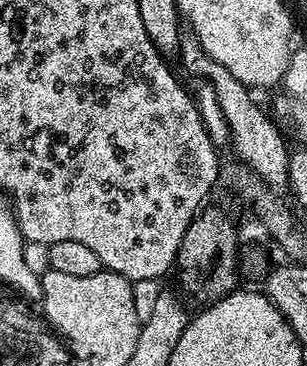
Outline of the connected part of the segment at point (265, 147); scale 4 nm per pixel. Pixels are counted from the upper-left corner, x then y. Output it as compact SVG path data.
M183 31L179 34L178 58L183 59L183 65L195 77L200 77L200 82L211 86L217 91L217 103L221 103L221 111L225 115L225 123L229 123L231 132L230 148L240 162L246 165L264 185L272 190L279 191L279 188L288 184L289 175L289 148L283 143L283 137L279 134L274 123L267 118L267 113L254 101L252 90L241 83L241 79L234 77L222 63L217 63L213 55L201 47L201 43L195 38L194 33Z

